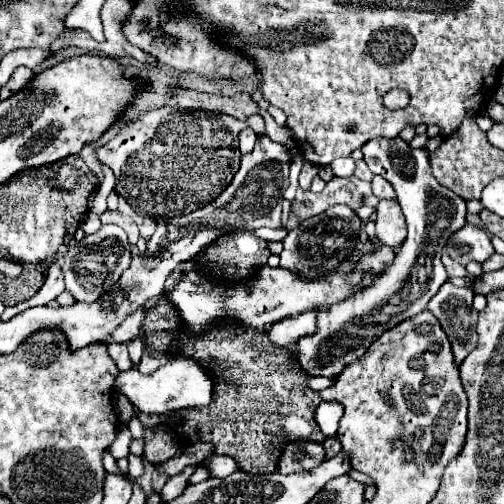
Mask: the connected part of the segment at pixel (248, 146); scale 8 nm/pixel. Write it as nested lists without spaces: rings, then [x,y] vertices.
[[[249,128],[243,130],[239,134],[239,150],[241,150],[241,154],[249,154],[253,150],[253,146],[255,146],[255,140],[257,140],[257,136],[255,136],[253,130],[249,130]]]

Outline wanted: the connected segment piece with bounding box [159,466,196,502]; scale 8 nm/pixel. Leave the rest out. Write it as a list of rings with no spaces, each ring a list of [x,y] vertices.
[[[188,466],[182,472],[170,477],[159,493],[161,498],[168,502],[181,495],[188,485],[188,479],[195,470],[196,466]]]

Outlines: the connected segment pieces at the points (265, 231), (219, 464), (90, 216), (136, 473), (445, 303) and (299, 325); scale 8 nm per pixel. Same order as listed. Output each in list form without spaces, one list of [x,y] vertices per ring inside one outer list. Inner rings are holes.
[[[261,228],[261,230],[255,230],[255,234],[267,242],[273,242],[273,240],[283,240],[287,236],[287,230],[285,228],[279,228],[279,230],[271,230],[271,228]]]
[[[209,456],[201,462],[201,466],[209,468],[209,474],[213,478],[225,478],[225,476],[233,474],[235,470],[239,470],[231,456]]]
[[[88,212],[80,227],[86,234],[92,234],[96,232],[101,226],[102,223],[99,217],[92,212]]]
[[[131,453],[127,456],[128,459],[128,475],[131,478],[137,479],[144,473],[143,459],[141,456],[135,456]]]
[[[447,282],[429,300],[427,310],[441,322],[445,334],[449,336],[455,364],[461,364],[477,346],[477,310],[473,308],[473,290]]]
[[[309,310],[299,314],[297,318],[285,318],[267,328],[267,336],[273,344],[283,346],[283,348],[293,348],[297,340],[301,340],[307,334],[315,332],[315,322],[317,322],[319,310]]]

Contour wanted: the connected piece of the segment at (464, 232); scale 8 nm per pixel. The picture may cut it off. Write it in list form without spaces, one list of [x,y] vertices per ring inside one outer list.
[[[465,224],[457,232],[453,232],[445,250],[455,262],[463,266],[467,266],[471,260],[485,262],[495,252],[489,234],[475,224]]]

